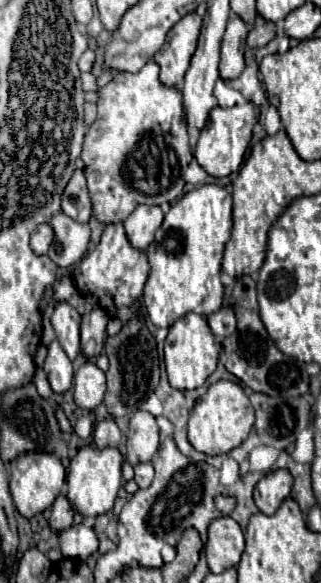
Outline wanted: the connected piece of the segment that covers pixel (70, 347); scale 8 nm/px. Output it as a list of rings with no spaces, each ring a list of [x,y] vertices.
[[[69,303],[55,305],[51,315],[51,327],[69,359],[75,359],[79,355],[79,323],[81,315]]]

